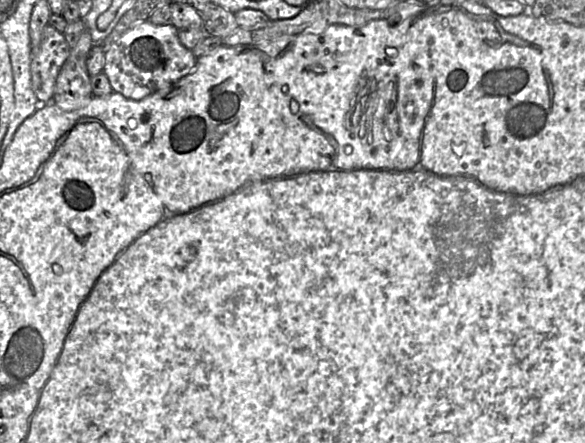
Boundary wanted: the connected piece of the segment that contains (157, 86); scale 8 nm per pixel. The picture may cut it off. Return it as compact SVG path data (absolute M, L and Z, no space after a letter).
M146 20L129 29L109 46L103 73L108 77L114 94L130 100L142 100L181 80L196 64L197 58L181 44L175 26L171 23L154 25Z

